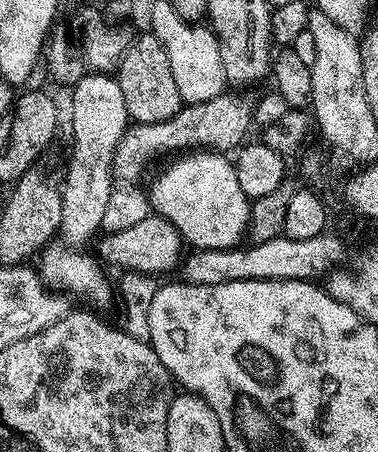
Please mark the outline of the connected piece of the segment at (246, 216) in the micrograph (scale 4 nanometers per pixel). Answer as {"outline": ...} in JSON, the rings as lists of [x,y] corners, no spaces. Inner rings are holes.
{"outline":[[[209,150],[179,156],[182,157],[172,161],[148,188],[151,209],[167,220],[191,249],[235,247],[250,222],[251,201],[240,190],[233,163],[223,153]]]}

